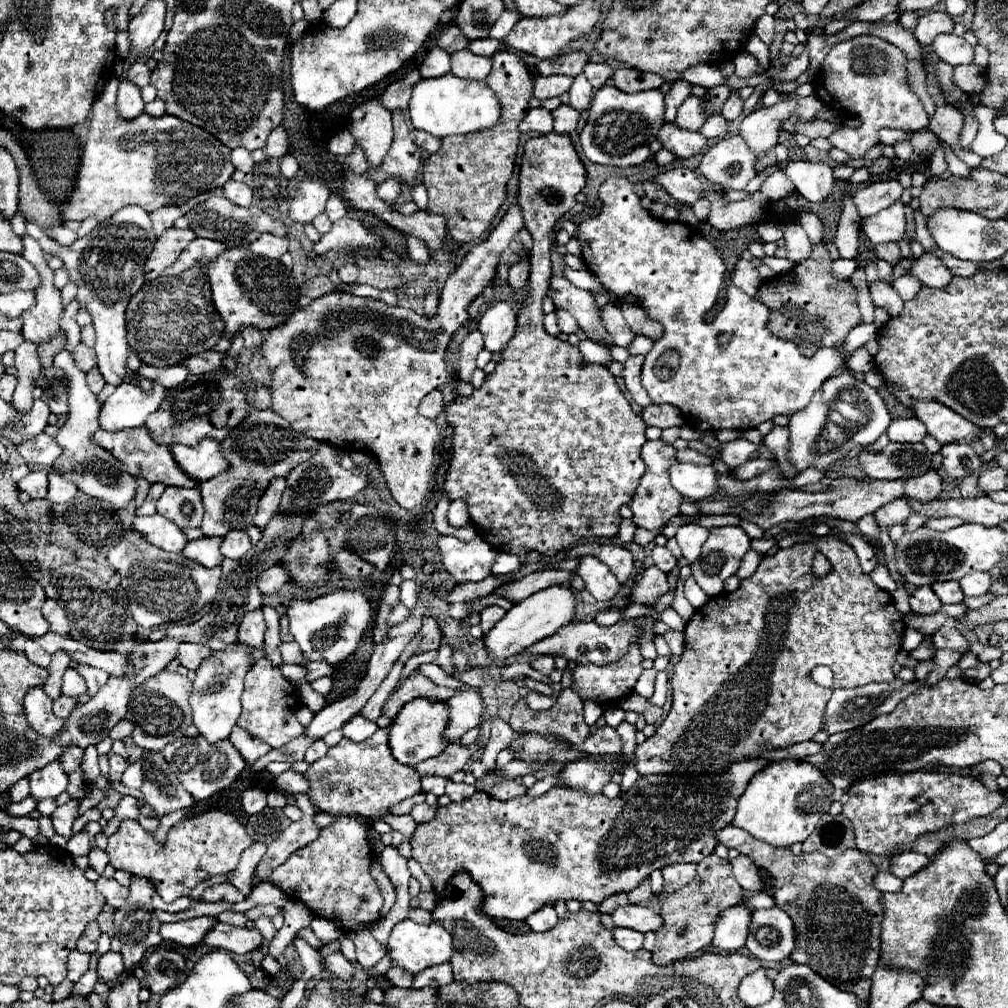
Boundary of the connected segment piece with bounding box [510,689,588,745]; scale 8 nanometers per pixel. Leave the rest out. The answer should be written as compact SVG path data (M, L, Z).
M562 689L556 703L546 711L532 711L526 699L520 699L510 717L516 733L538 731L542 735L558 735L572 745L580 745L588 737L588 725L582 717L582 699L572 689Z

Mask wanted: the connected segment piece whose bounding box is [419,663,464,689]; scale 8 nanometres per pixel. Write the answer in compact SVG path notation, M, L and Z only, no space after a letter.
M433 663L421 664L419 670L438 686L460 689L464 685L461 681L447 675L439 666Z

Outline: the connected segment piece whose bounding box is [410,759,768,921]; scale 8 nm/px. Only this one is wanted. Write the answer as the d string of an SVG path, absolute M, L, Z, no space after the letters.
M752 759L732 763L724 775L648 775L640 777L630 791L620 793L616 799L606 799L602 793L590 797L568 787L552 787L536 799L524 795L510 801L498 801L488 793L476 791L464 803L450 803L438 809L432 821L416 827L410 839L412 857L422 865L436 893L442 893L442 885L454 873L468 871L482 887L482 911L490 917L522 921L546 903L554 905L568 899L600 905L608 895L638 887L654 869L674 863L700 863L710 855L716 847L716 831L730 823L744 787L766 765L766 759Z

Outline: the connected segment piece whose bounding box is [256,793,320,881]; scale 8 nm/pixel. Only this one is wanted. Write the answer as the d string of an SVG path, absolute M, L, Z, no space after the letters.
M304 793L292 795L292 797L294 797L296 805L300 807L300 811L304 813L304 817L302 817L302 821L292 823L276 841L272 841L268 845L266 855L262 857L262 861L256 867L256 873L258 873L260 881L268 881L272 871L278 865L282 865L296 849L312 843L318 837L318 833L320 833L320 829L312 823L312 815L318 813L318 809L310 803L310 799Z

